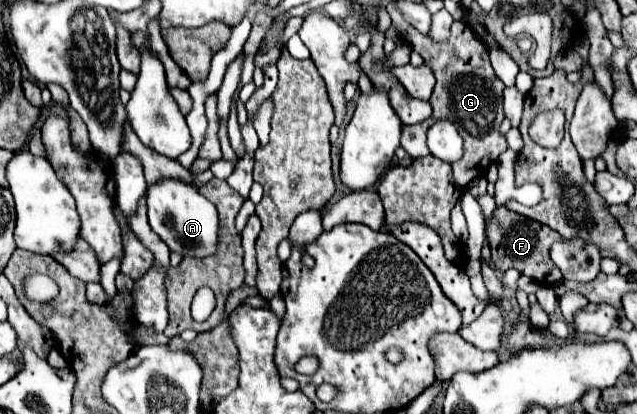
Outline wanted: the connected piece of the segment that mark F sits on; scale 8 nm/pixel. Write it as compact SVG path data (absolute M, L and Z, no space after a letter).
M498 207L486 227L486 237L492 247L492 263L502 273L508 271L510 267L514 267L522 275L528 275L536 283L546 285L546 287L550 287L552 283L558 283L562 279L560 269L550 259L550 245L554 241L564 241L564 239L560 235L556 235L556 231L552 231L550 227L546 227L538 221L526 219L518 213L512 213L506 207Z

